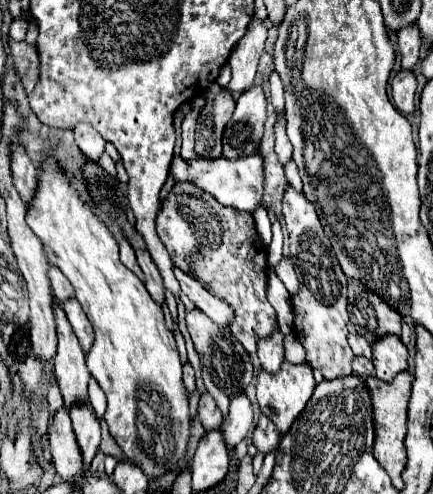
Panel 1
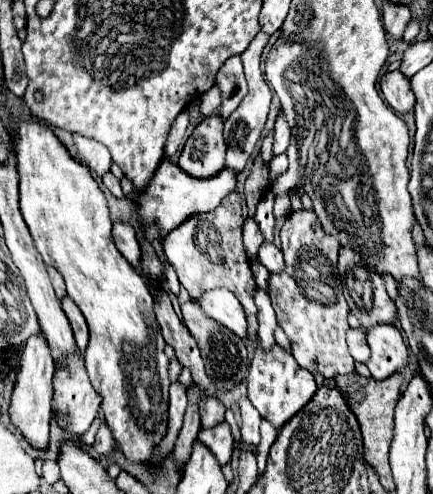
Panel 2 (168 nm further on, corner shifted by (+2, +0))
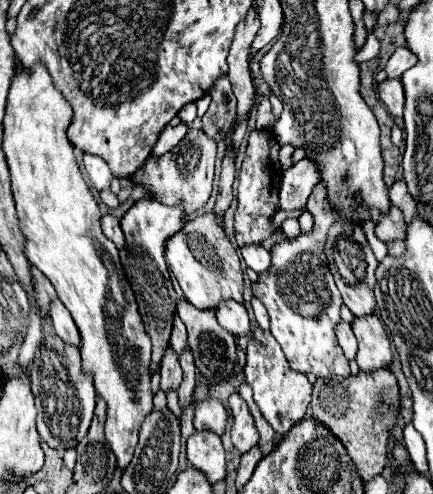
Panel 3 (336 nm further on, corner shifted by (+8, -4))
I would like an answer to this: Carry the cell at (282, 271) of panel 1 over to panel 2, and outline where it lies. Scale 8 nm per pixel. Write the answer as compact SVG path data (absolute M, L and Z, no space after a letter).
M262 243L260 249L258 249L258 261L270 271L270 273L278 273L284 269L284 259L282 259L282 251L272 245L272 243Z

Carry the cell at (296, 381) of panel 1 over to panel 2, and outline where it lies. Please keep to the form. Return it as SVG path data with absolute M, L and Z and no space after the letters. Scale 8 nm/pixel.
M280 345L272 347L270 351L262 351L262 347L256 349L256 355L248 369L248 399L258 409L258 413L276 429L282 429L282 425L314 397L316 389L318 387L314 375L302 369Z

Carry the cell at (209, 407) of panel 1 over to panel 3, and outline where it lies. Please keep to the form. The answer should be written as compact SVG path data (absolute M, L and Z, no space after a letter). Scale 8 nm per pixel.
M204 399L196 405L196 413L194 413L196 431L206 429L222 435L226 427L226 419L228 419L228 413L218 399Z

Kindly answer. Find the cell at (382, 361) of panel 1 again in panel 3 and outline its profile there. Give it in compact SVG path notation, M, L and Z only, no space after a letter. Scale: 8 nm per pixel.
M368 315L364 319L354 319L352 329L358 339L356 363L358 363L360 371L372 373L372 371L388 367L392 363L390 339L384 331L384 325L380 323L380 319L376 315Z

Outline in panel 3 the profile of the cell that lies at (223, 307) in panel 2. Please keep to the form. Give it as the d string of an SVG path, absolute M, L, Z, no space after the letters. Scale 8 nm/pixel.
M226 299L214 309L214 313L216 313L218 323L234 337L242 337L250 333L250 319L248 319L248 311L244 309L244 305L232 299Z

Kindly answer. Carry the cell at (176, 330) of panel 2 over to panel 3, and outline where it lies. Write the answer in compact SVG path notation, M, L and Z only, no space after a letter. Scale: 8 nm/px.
M168 345L166 347L166 353L162 357L162 367L160 367L160 387L162 391L168 391L168 389L178 389L180 383L182 383L182 367L180 367L180 361L178 361L178 355L174 353L174 349Z

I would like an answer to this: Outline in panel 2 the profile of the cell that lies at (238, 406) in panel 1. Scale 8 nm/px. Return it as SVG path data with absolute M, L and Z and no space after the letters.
M226 421L212 429L202 429L198 435L198 441L212 451L212 455L218 459L220 467L224 467L230 461L234 441L232 441L232 433L230 433L230 427Z

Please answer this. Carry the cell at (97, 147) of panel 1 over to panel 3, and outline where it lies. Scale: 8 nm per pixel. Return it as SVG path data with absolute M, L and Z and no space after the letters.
M84 155L84 169L92 181L92 185L98 189L98 191L104 191L110 187L110 181L112 181L112 171L108 167L108 163L98 157L98 155Z

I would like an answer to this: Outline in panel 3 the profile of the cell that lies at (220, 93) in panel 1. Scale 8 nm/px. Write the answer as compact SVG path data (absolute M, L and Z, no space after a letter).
M190 129L186 137L168 153L162 157L148 157L144 167L140 167L138 175L132 177L134 183L142 183L150 189L152 197L156 197L162 203L184 203L186 211L192 213L206 205L210 191L212 191L212 179L214 179L214 161L216 161L216 143L204 135L202 129Z

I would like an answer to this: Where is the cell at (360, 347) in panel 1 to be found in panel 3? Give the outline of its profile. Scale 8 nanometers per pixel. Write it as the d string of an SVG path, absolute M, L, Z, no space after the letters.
M340 321L340 323L338 323L338 327L336 327L336 337L338 337L340 347L344 349L344 355L346 355L350 361L352 361L352 359L356 359L358 341L356 341L356 337L354 337L354 333L352 333L352 327L350 327L348 323Z

